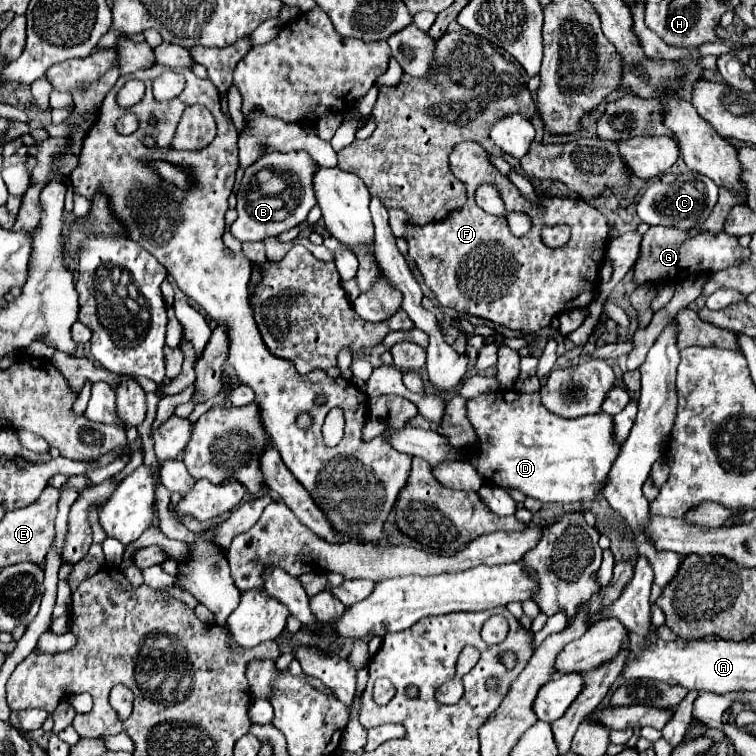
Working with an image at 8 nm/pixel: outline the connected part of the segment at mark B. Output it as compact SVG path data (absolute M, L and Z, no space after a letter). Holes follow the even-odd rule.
M290 151L290 153L266 153L258 157L246 171L240 181L238 189L238 219L230 227L232 235L240 241L264 241L266 237L276 237L286 229L292 229L306 221L308 211L316 205L314 195L314 173L318 171L318 163L304 151ZM268 169L270 175L260 177L260 171ZM290 185L290 197L282 193ZM286 195L286 197L284 197Z

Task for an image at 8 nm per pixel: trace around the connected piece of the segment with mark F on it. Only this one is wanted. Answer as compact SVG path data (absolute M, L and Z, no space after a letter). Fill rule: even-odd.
M458 143L452 149L452 153L450 153L450 169L452 169L454 177L460 179L466 185L468 201L466 201L464 207L452 211L442 221L428 223L428 225L406 223L408 217L406 217L406 213L402 209L390 209L388 211L388 215L390 215L388 223L392 227L394 237L408 241L408 255L414 259L418 271L424 277L424 283L430 287L430 291L434 293L434 297L438 299L440 305L452 307L452 309L456 309L460 313L468 313L468 315L476 315L476 317L488 319L488 321L492 321L496 325L502 325L502 327L508 327L508 329L536 333L538 329L548 327L552 323L552 319L558 317L558 313L588 307L596 299L596 293L600 289L598 271L600 271L600 267L604 263L606 245L608 245L608 219L590 201L584 201L580 197L578 199L562 199L562 197L550 197L550 195L544 197L544 193L538 193L538 203L528 201L508 181L508 177L502 175L488 161L488 153L478 143ZM480 183L498 185L500 191L502 191L502 199L504 199L506 211L526 213L532 219L532 229L526 235L516 237L508 229L506 217L486 215L474 203L474 189ZM558 223L570 225L572 239L564 247L558 247L558 249L544 247L544 243L538 241L540 239L540 235L538 235L540 229L544 225L558 225ZM484 247L488 247L494 253L480 253Z

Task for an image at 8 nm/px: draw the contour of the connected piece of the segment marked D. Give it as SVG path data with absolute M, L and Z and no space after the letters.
M514 389L508 391L490 391L480 393L466 401L466 415L474 427L478 441L472 447L460 449L460 459L470 463L478 475L484 477L486 483L518 489L528 497L534 497L542 503L576 503L576 501L592 501L600 493L600 485L608 475L612 461L618 457L620 447L616 447L616 439L612 439L612 417L608 413L594 413L576 419L564 419L552 415L540 401L540 391L536 393L518 393Z

